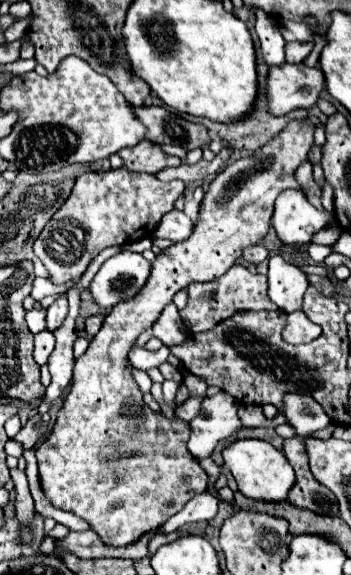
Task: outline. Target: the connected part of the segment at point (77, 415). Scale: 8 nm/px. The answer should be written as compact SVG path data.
M290 120L280 134L276 134L258 150L258 154L240 158L226 166L210 182L210 188L204 194L190 238L172 244L156 256L144 288L136 296L122 300L112 308L88 350L76 360L72 388L64 400L62 410L58 412L58 420L50 436L40 444L36 456L42 490L46 492L48 500L56 508L72 512L78 518L86 520L104 544L126 546L138 540L142 534L160 528L170 516L180 512L188 500L192 500L196 494L206 492L208 484L206 472L200 468L198 460L186 450L186 440L190 432L188 424L180 418L168 420L162 414L154 414L144 404L142 392L138 390L132 372L128 370L130 348L134 346L138 336L158 320L158 316L172 302L176 292L184 290L192 282L212 282L220 278L224 272L228 272L228 268L234 266L244 246L258 244L268 234L274 200L280 192L288 188L298 188L306 194L306 190L296 182L294 174L296 168L308 160L312 144L314 124L308 120Z

